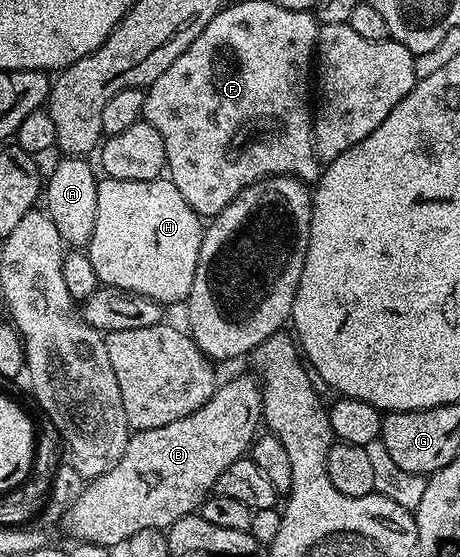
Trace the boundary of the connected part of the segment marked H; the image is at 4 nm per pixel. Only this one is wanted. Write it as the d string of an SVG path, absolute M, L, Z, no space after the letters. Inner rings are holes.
M103 176L96 191L96 227L92 227L88 256L103 286L144 295L170 307L173 301L185 302L189 298L203 232L204 225L198 214L188 207L184 195L176 191L170 180L125 181Z

